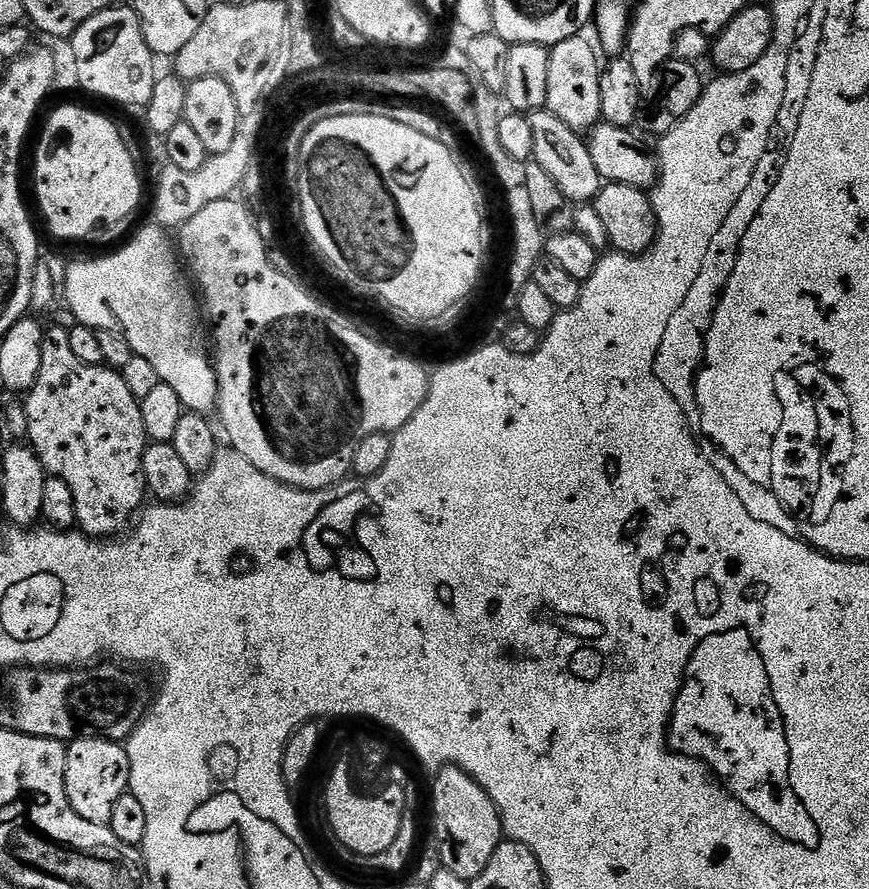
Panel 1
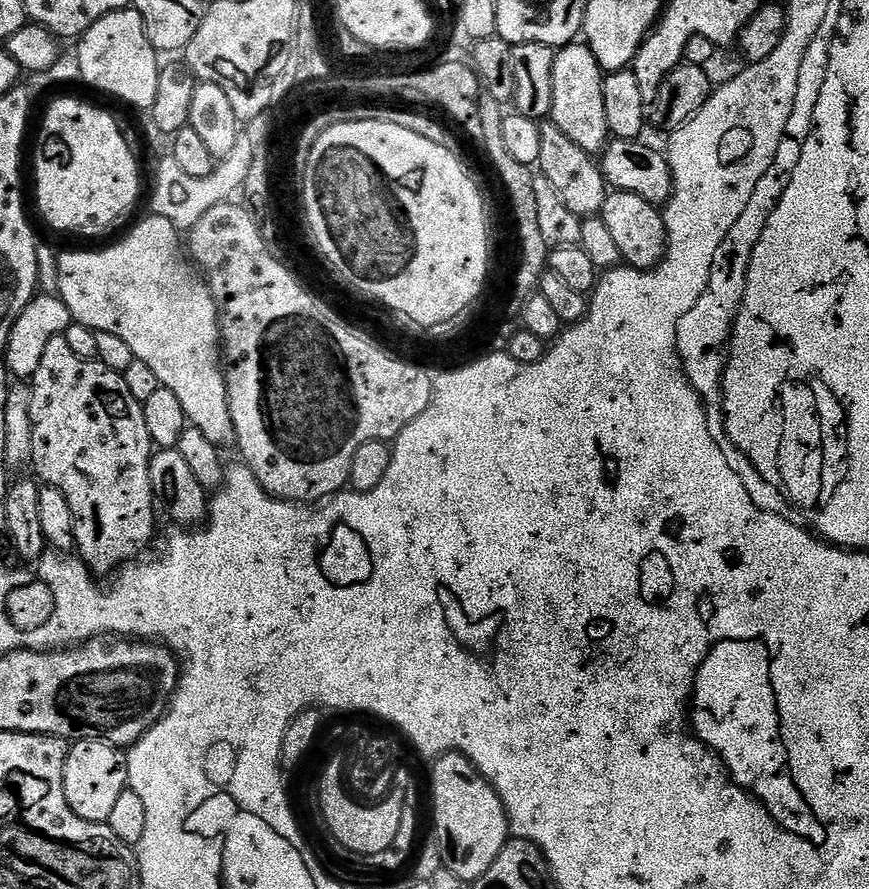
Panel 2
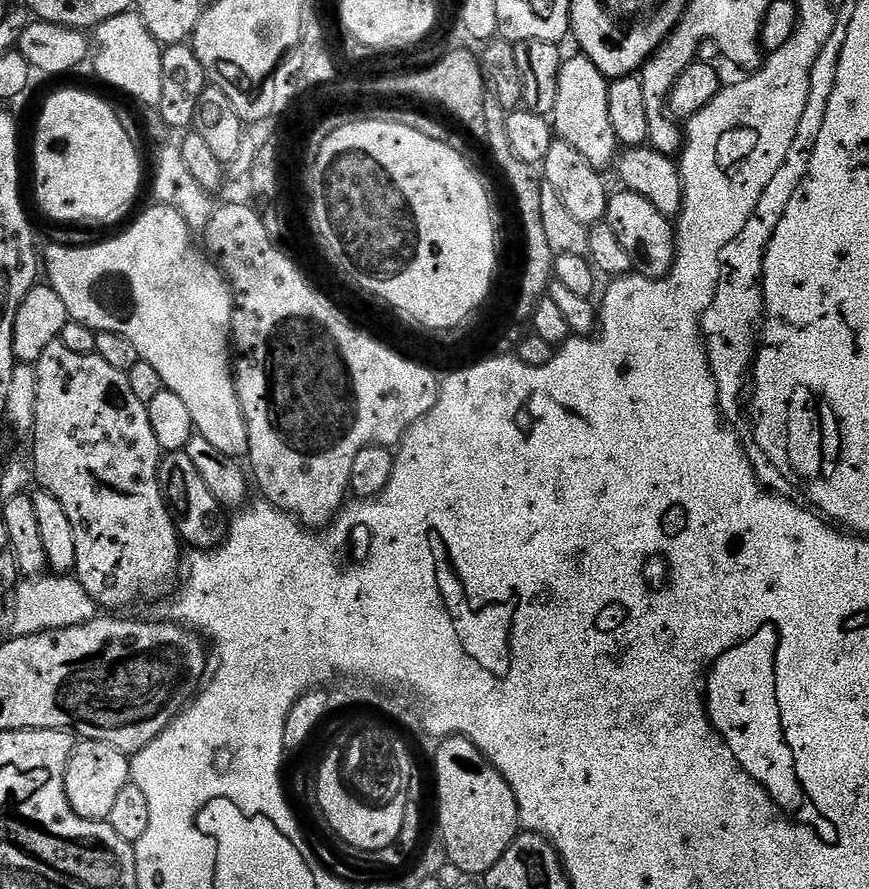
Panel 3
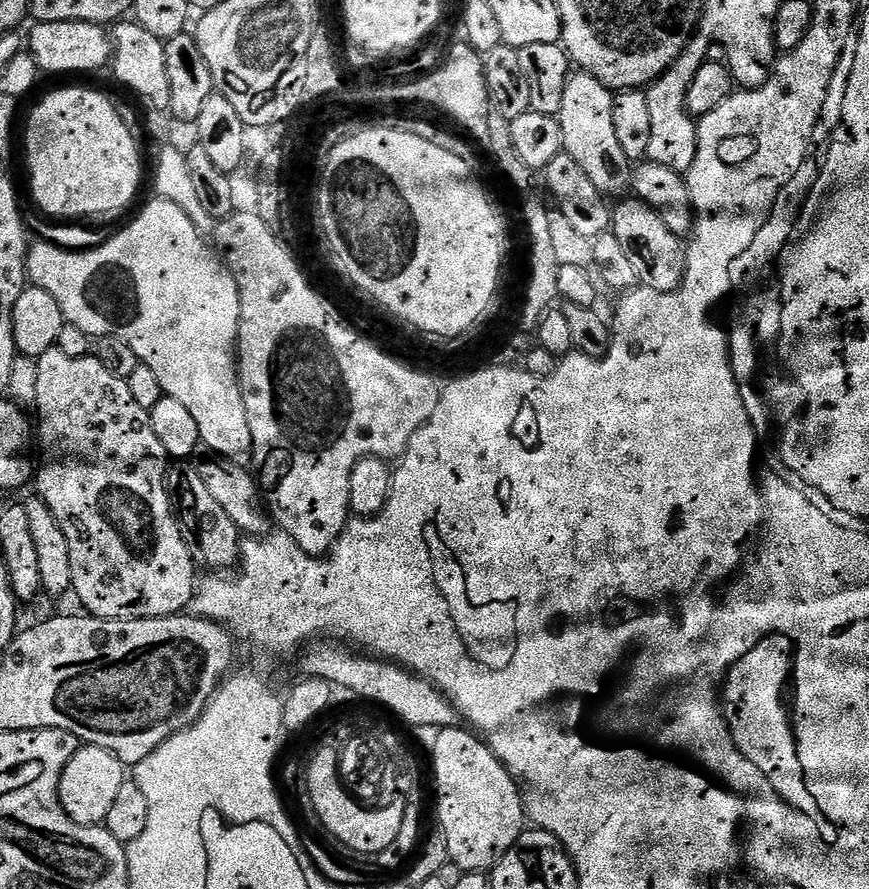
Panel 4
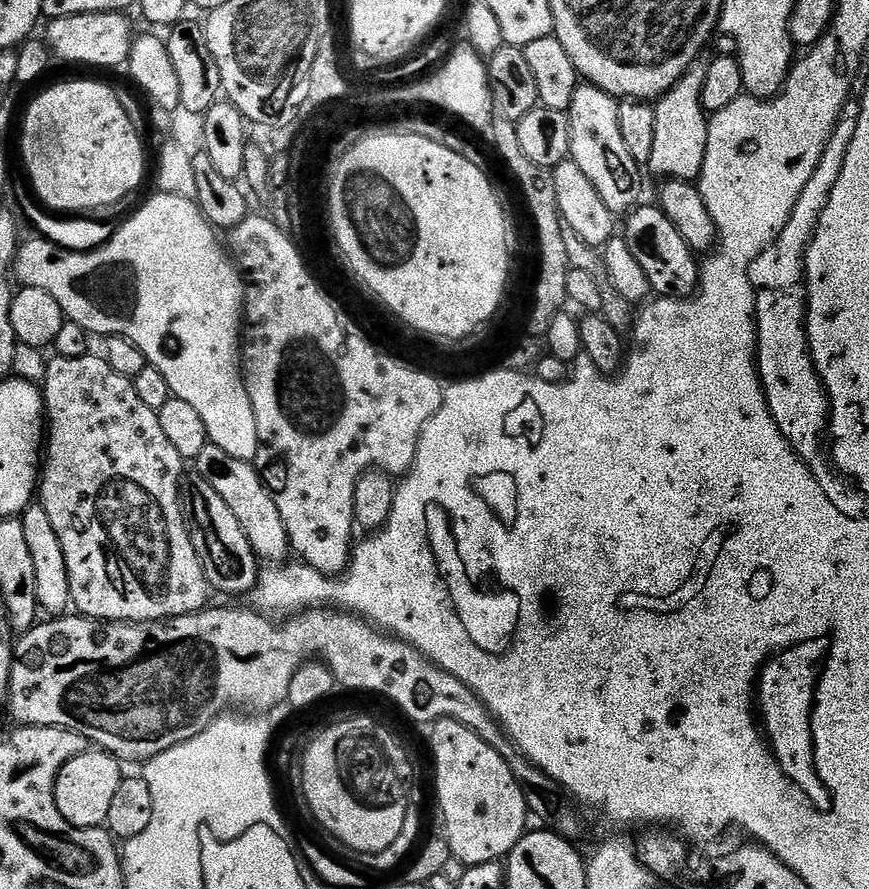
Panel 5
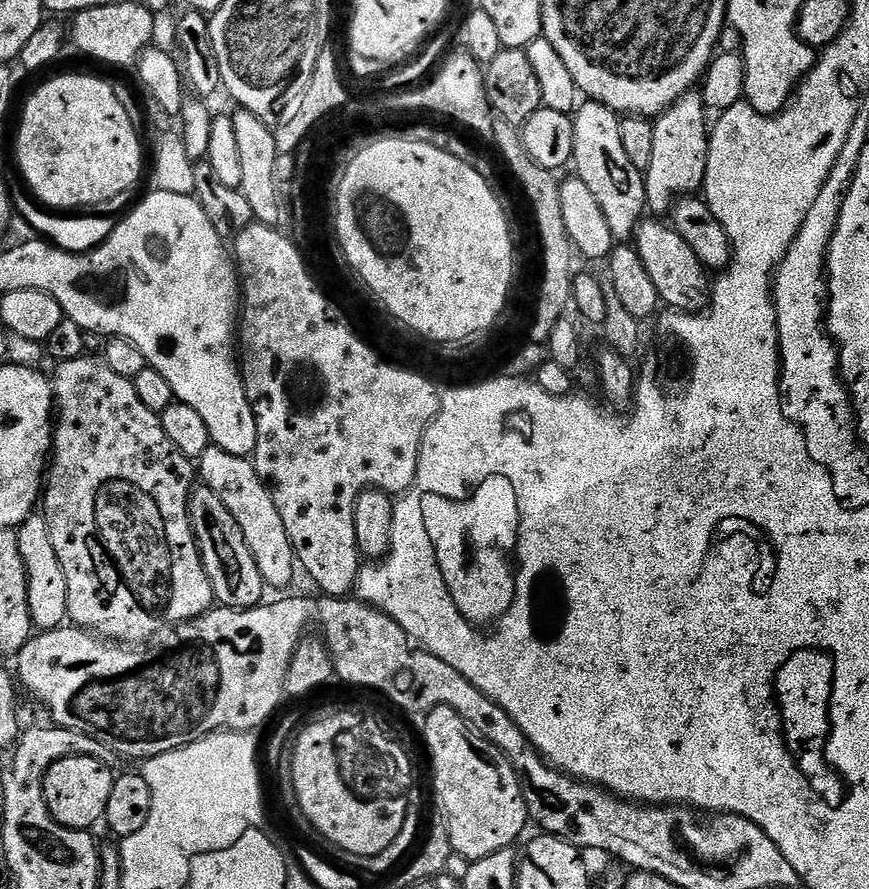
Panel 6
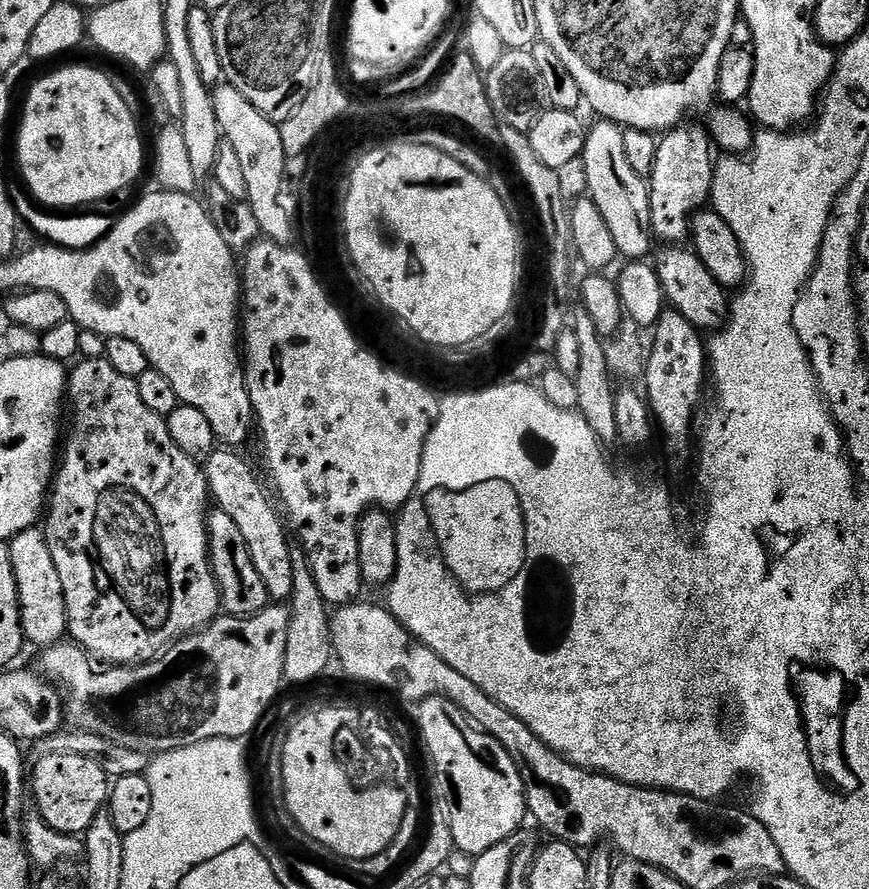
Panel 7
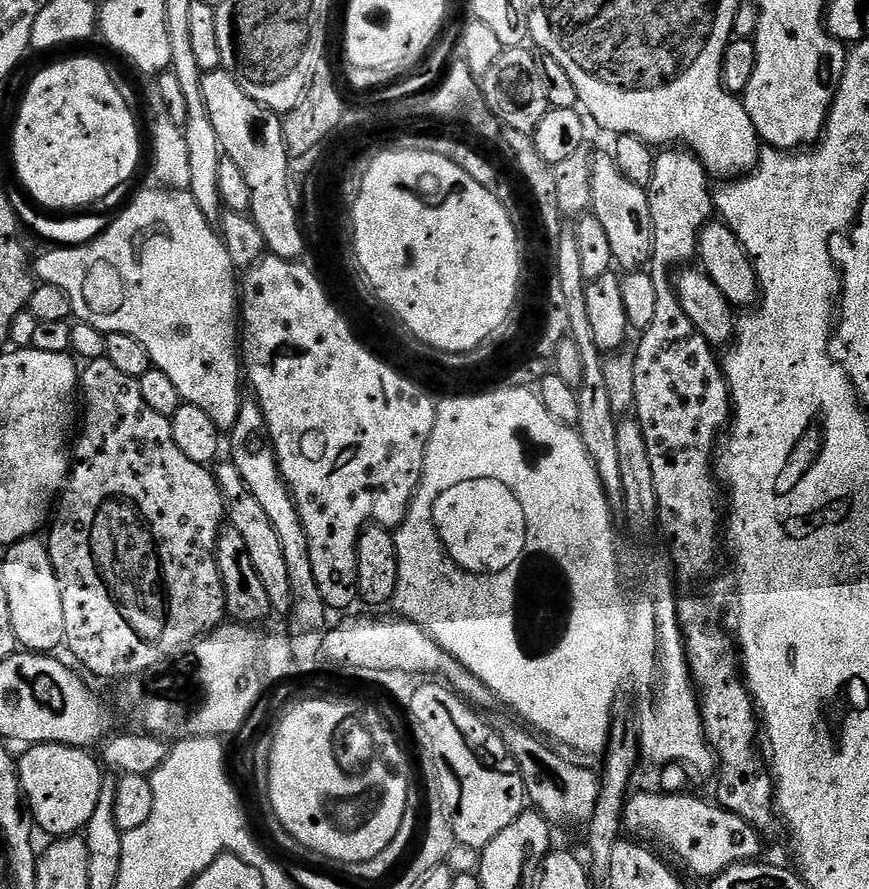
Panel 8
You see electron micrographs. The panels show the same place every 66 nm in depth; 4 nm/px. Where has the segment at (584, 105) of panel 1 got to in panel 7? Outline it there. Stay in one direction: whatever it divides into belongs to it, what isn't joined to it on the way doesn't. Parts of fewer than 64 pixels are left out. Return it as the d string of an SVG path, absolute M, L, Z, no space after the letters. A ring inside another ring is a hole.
M606 119L596 123L600 124L588 128L582 157L584 176L588 179L587 195L598 206L602 218L606 218L606 226L610 226L610 235L614 238L617 253L628 262L643 260L649 255L648 251L653 251L652 244L654 245L650 226L648 180L639 176L626 159L621 125Z

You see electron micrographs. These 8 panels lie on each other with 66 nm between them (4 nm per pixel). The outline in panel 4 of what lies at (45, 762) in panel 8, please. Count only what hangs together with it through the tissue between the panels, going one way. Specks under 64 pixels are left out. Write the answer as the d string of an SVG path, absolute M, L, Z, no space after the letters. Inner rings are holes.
M84 744L66 762L62 770L62 778L58 785L58 808L64 812L69 821L76 826L103 825L106 814L110 814L110 806L118 790L122 790L126 779L126 765L110 750L102 746Z

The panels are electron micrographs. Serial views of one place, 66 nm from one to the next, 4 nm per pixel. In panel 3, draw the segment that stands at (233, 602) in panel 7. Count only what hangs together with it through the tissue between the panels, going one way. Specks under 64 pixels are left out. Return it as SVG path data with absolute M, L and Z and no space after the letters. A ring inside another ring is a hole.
M182 452L167 453L161 459L158 470L158 483L164 495L164 503L172 514L172 521L176 523L176 534L185 545L193 544L196 550L215 548L224 543L226 539L226 515L225 509L210 494L206 482L198 474L194 462L190 462L188 455Z

